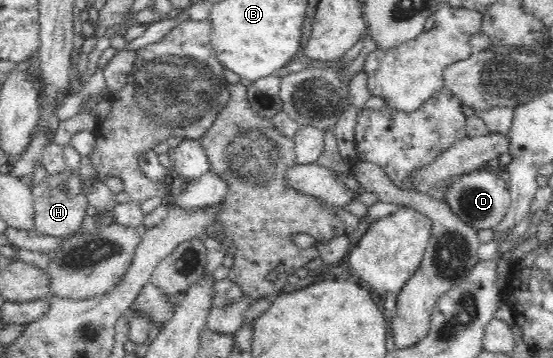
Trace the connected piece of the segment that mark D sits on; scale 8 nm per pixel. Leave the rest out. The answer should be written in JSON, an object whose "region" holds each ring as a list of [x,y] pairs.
{"region":[[[490,168],[480,169],[459,176],[449,182],[444,201],[457,218],[473,230],[491,229],[503,220],[503,215],[510,207],[512,198],[505,175]]]}

